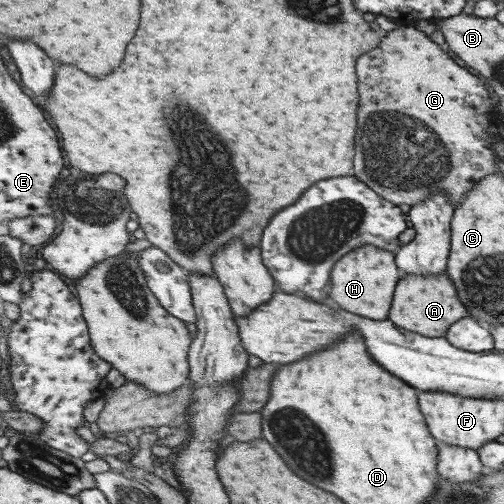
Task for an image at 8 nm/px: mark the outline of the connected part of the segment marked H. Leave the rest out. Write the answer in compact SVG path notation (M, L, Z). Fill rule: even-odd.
M366 244L344 254L332 267L332 281L328 287L329 302L335 306L372 320L388 318L394 291L404 272L396 266L396 254Z

